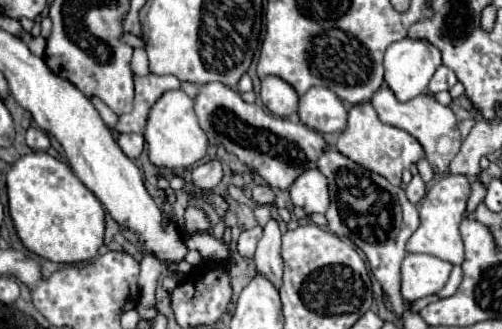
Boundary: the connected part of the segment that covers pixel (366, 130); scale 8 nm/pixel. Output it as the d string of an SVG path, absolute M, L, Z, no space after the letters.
M359 103L351 107L347 127L339 135L335 147L361 167L383 175L391 185L401 185L401 173L425 157L421 143L407 131L381 123L371 103Z

